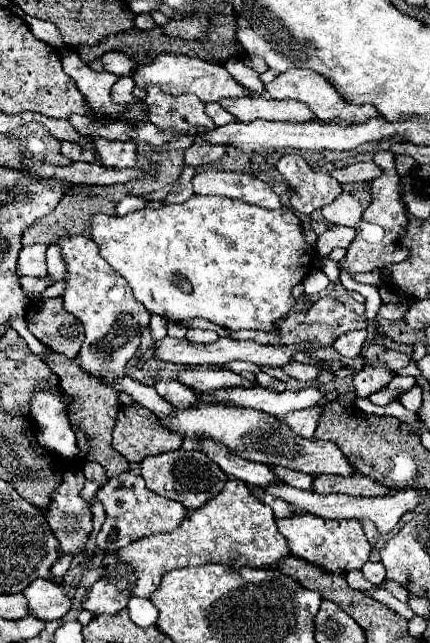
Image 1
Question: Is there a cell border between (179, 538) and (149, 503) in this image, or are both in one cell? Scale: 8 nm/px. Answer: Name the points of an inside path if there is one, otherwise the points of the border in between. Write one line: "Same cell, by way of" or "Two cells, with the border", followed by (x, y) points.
Two cells, with the border (116, 553), (116, 551), (128, 546), (131, 542), (140, 540), (142, 537), (156, 533), (171, 532), (171, 530), (178, 528), (188, 511)

